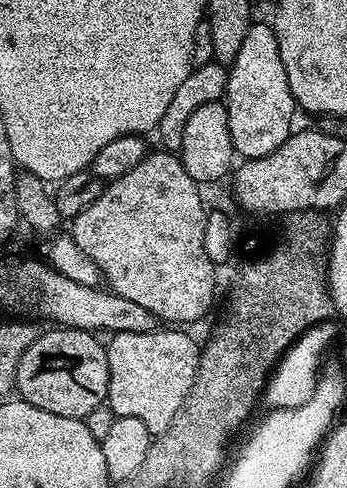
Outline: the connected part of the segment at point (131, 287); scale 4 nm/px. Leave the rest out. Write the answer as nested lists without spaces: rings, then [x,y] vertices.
[[[147,151],[146,157],[137,166],[132,166],[132,170],[128,170],[128,174],[109,181],[100,196],[96,198],[96,202],[92,202],[92,206],[88,206],[79,216],[74,217],[72,235],[76,246],[80,246],[80,250],[84,250],[84,254],[88,254],[88,258],[92,258],[92,262],[96,262],[96,266],[102,271],[103,281],[108,285],[110,291],[128,298],[129,301],[136,302],[137,305],[144,306],[144,309],[150,310],[152,314],[158,316],[159,321],[166,323],[167,320],[170,323],[167,325],[190,326],[186,324],[200,319],[214,304],[214,272],[216,272],[216,265],[209,260],[208,255],[204,252],[204,226],[208,208],[202,205],[202,196],[198,193],[201,192],[200,186],[190,177],[188,170],[184,170],[181,159],[173,151],[157,151]]]

